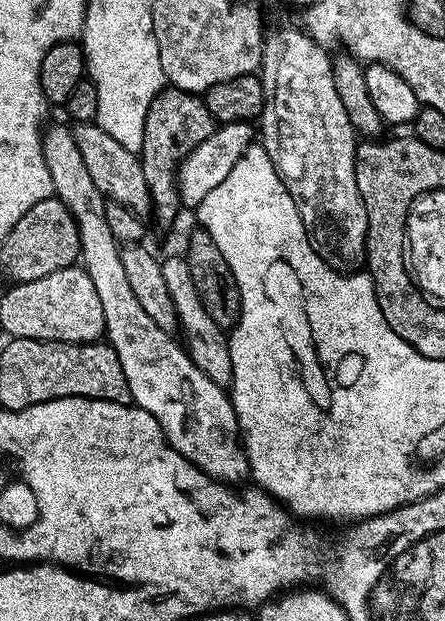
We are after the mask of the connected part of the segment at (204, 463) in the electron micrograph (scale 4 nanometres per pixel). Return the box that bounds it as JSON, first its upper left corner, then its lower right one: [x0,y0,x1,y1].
[42,125,249,483]

